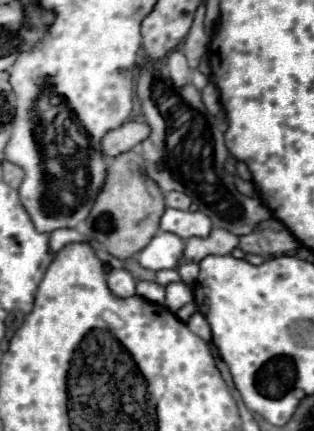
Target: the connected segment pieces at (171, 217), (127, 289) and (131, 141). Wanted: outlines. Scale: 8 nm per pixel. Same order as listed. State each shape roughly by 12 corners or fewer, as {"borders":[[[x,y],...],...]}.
{"borders":[[[166,209],[160,231],[182,239],[206,237],[212,229],[202,211]],[[126,269],[106,275],[116,297],[136,295],[136,281]],[[130,121],[102,139],[104,157],[130,151],[150,135],[142,121]]]}

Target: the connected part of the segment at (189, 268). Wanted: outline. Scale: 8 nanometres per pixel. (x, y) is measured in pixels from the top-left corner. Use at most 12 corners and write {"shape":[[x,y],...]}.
{"shape":[[184,263],[178,267],[178,273],[184,281],[194,281],[198,263]]}

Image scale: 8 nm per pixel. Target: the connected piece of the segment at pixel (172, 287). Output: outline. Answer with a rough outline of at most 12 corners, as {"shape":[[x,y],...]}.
{"shape":[[184,283],[166,287],[164,305],[178,313],[192,301],[192,289]]}

